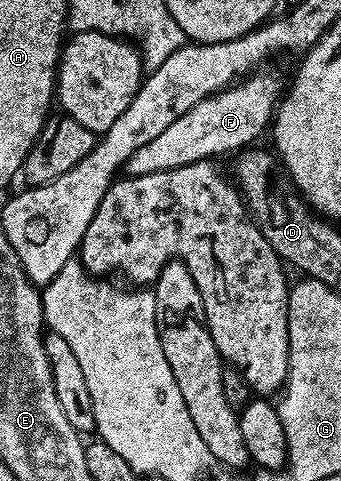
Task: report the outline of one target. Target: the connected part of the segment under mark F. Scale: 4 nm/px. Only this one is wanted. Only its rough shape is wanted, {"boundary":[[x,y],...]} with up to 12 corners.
{"boundary":[[248,73],[129,155],[126,176],[238,154],[268,132],[279,77]]}

